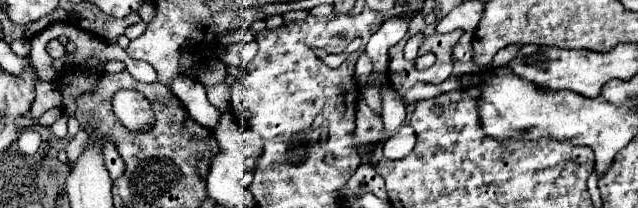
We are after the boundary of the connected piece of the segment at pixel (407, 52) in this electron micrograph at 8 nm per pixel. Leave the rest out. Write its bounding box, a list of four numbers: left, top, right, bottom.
[404,33,425,60]

